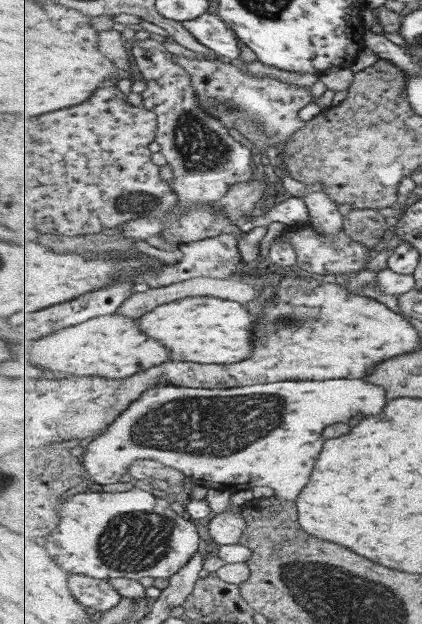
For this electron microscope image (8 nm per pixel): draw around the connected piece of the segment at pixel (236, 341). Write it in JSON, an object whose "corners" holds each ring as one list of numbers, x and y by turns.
{"corners":[[191,296,164,304,160,308,154,308,150,314,144,314,138,319,139,327,144,332,158,340,162,346,166,346,172,352,172,360,186,360,186,362,200,362,200,364,232,364,248,358,252,354,252,320,254,314,248,312,238,301,224,300,213,296]]}

